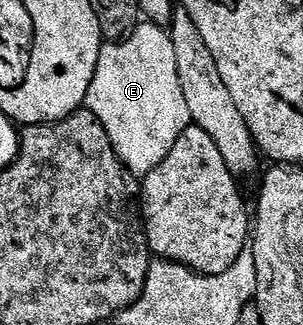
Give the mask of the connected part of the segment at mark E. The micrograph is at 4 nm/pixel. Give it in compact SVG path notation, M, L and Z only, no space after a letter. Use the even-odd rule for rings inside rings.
M143 21L126 39L104 42L99 50L97 69L89 85L85 107L95 114L97 121L101 121L105 133L109 133L109 141L117 157L127 166L127 170L136 177L153 173L153 169L169 157L169 149L173 149L177 137L192 126L189 105L185 101L185 93L181 93L181 77L177 77L177 57L173 54L170 34L160 24Z

